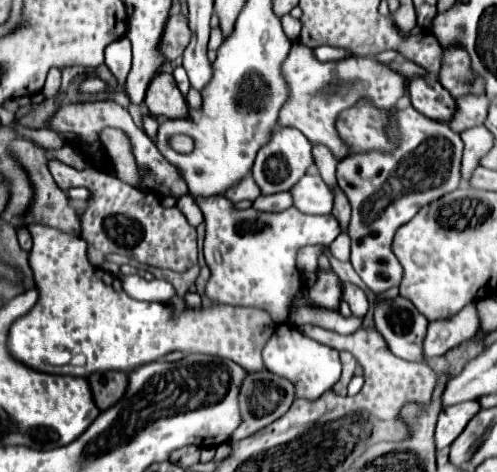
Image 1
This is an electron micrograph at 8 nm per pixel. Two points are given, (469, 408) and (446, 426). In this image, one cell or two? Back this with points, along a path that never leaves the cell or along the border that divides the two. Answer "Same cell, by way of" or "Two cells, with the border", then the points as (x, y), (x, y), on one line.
Same cell, by way of (447, 427)

